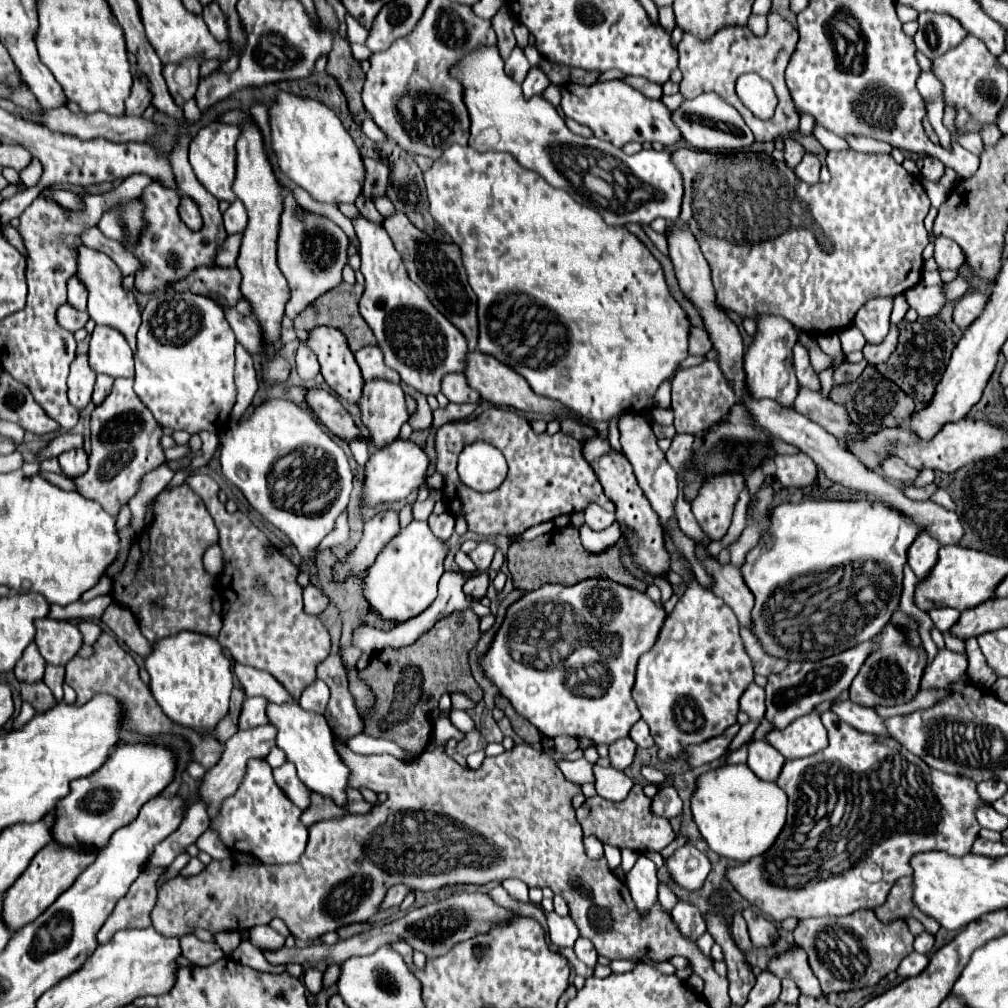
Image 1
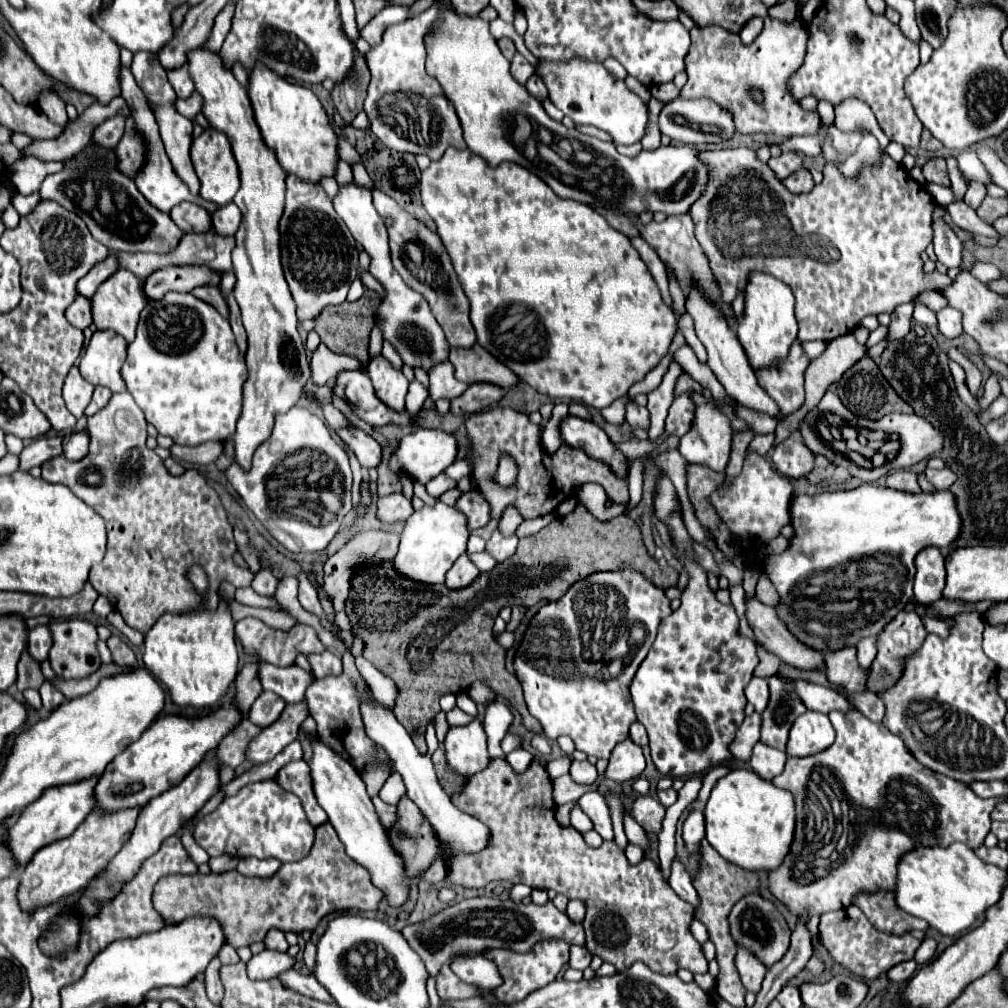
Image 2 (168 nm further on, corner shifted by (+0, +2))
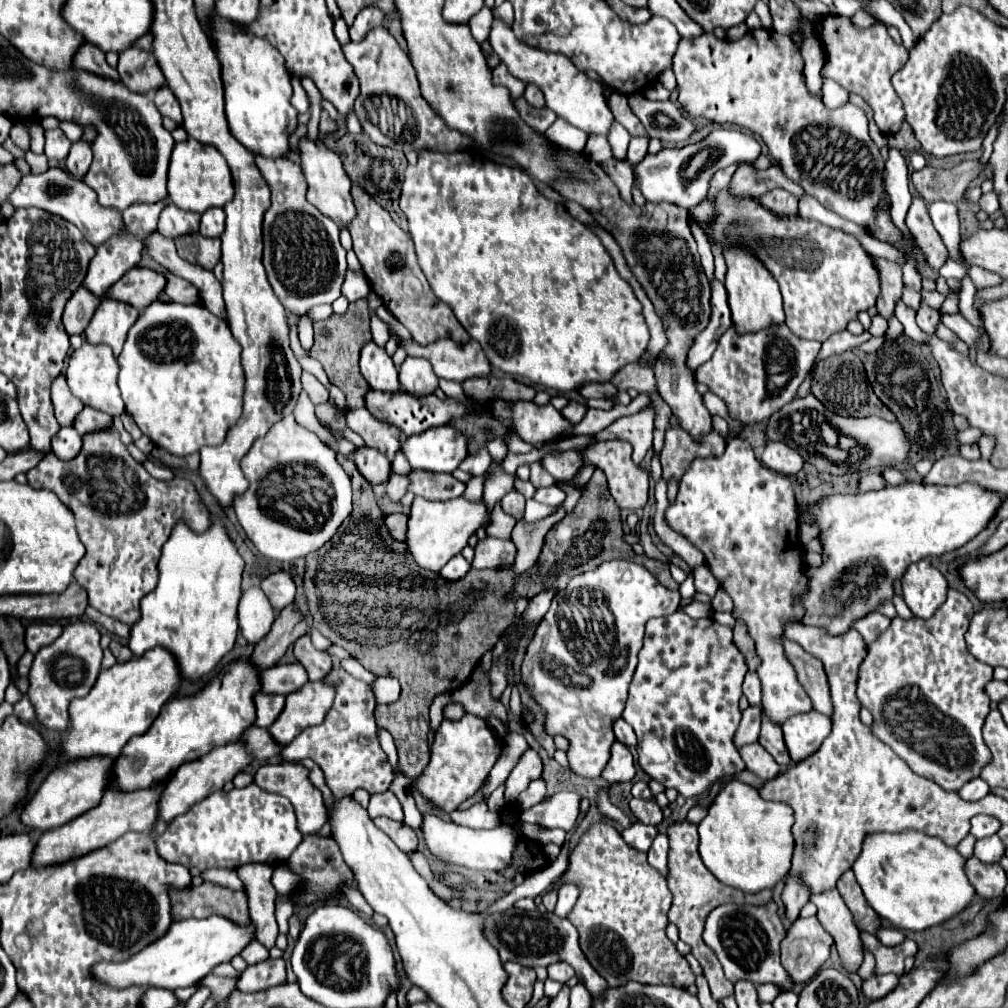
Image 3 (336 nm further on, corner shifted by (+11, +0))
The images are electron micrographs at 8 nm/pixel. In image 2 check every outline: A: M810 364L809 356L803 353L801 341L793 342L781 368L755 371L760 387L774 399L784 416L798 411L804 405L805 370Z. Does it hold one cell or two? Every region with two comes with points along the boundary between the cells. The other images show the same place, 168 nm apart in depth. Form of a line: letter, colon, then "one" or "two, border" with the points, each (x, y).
A: one

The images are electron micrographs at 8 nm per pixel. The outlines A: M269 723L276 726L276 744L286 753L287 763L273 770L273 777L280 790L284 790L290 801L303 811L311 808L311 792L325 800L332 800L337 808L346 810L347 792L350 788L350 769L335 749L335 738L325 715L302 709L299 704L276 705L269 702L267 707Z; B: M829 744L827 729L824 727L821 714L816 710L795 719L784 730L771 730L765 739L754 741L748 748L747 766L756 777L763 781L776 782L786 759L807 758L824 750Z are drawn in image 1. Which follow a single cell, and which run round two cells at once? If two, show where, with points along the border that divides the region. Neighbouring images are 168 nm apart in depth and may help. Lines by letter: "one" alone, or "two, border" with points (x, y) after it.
A: two, border (287, 762), (291, 762), (295, 766), (296, 776), (310, 792)
B: two, border (764, 740), (767, 740), (786, 758)

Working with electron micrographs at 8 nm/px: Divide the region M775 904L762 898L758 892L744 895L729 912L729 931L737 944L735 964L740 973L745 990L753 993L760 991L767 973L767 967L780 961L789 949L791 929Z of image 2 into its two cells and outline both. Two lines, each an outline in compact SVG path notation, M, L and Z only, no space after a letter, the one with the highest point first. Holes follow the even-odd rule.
M758 892L744 895L729 912L729 931L734 942L752 951L765 967L780 961L789 949L791 929L775 904L762 898Z
M737 944L735 964L745 990L757 994L767 973L767 967L741 944Z

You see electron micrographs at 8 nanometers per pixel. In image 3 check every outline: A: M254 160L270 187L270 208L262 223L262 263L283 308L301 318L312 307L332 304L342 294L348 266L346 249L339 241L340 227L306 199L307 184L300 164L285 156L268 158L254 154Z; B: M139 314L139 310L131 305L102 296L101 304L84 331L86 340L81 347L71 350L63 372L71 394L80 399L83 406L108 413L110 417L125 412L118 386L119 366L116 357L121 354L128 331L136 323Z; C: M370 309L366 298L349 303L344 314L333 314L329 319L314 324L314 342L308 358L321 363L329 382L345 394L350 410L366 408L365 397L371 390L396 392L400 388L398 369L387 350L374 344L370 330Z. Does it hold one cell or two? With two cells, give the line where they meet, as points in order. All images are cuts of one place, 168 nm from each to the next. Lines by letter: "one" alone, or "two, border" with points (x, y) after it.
A: one
B: two, border (86, 341), (93, 344), (106, 344), (115, 358)
C: two, border (371, 340), (360, 349), (359, 370), (361, 376), (372, 389)

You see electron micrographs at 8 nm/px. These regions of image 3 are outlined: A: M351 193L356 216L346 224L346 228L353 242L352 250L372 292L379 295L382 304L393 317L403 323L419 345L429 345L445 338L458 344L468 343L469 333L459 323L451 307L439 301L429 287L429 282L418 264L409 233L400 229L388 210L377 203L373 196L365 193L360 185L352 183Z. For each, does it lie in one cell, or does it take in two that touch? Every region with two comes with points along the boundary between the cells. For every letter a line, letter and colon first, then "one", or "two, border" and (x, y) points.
A: one

